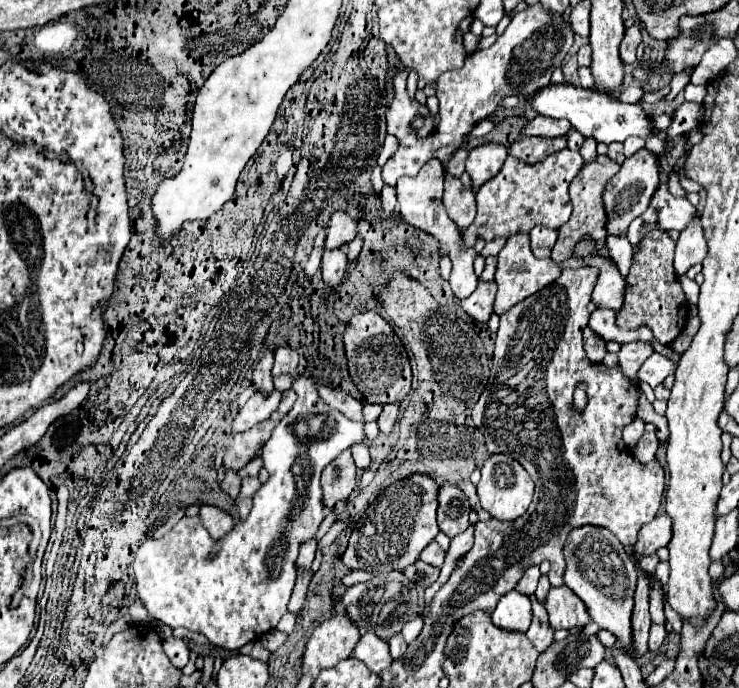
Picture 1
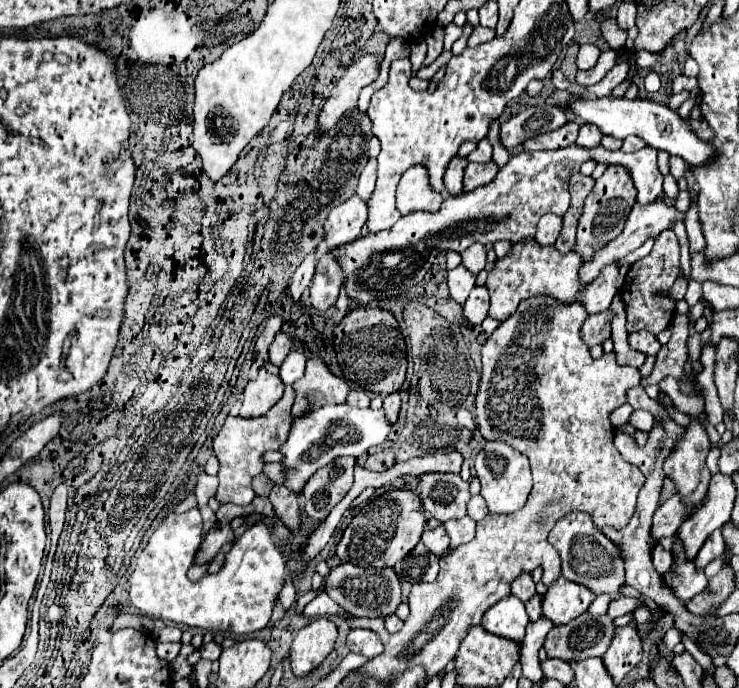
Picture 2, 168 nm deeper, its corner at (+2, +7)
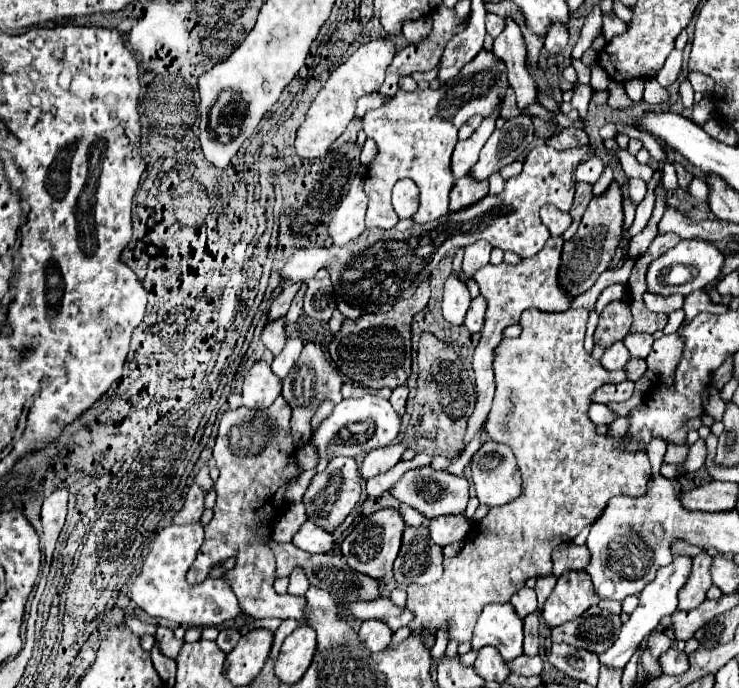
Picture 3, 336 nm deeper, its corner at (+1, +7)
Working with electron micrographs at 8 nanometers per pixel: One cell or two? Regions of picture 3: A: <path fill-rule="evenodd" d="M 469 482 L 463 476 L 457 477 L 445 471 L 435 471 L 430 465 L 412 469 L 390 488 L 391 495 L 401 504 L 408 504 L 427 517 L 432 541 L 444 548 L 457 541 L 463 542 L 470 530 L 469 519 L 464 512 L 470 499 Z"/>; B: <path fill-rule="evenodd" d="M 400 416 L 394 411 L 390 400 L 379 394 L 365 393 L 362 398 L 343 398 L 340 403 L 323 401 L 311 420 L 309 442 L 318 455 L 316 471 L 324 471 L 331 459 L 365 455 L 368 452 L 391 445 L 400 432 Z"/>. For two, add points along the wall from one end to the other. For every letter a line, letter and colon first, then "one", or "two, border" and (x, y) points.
A: two, border (463, 514), (445, 514), (429, 520)
B: two, border (335, 404), (332, 410), (311, 430)

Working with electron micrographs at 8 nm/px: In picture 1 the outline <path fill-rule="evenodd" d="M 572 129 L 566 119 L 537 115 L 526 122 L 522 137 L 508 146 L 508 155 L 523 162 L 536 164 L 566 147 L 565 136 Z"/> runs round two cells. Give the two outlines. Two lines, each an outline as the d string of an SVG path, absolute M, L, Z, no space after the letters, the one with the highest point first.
M537 115L533 120L526 122L522 131L524 136L560 137L566 136L572 125L566 119L553 119Z
M524 136L518 138L508 146L508 155L523 162L536 164L544 161L551 154L559 152L566 147L565 136L543 137L543 136Z

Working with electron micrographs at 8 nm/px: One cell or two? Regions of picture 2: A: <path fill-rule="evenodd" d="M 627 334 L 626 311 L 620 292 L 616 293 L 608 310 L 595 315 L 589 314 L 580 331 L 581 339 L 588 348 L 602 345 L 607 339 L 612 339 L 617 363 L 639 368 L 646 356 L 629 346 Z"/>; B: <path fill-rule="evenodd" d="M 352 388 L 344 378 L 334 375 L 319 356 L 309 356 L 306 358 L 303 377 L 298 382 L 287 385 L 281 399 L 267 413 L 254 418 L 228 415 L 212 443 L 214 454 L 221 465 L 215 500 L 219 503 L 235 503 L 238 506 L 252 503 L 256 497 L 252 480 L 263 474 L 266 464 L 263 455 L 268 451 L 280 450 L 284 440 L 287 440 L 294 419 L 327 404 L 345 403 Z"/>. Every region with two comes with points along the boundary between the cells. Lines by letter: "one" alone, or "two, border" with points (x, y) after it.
A: two, border (610, 307), (613, 312), (613, 317), (609, 323), (611, 328), (610, 338)
B: two, border (292, 385), (294, 399), (290, 409), (290, 417), (293, 420)

